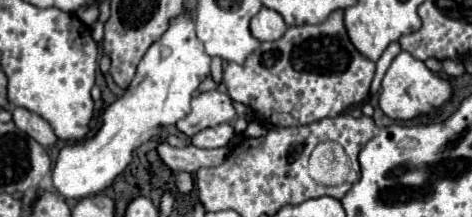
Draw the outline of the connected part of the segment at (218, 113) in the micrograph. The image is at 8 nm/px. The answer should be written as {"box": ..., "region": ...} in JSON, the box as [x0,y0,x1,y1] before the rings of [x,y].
{"box":[177,91,235,137],"region":[[[207,91],[199,93],[191,101],[191,113],[183,119],[179,119],[177,129],[185,133],[187,137],[193,137],[195,133],[215,127],[221,123],[231,123],[235,119],[235,107],[227,93],[221,91]]]}

